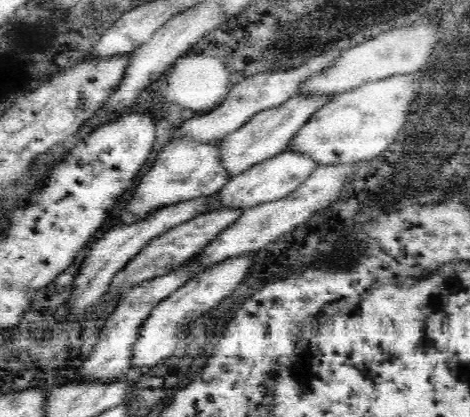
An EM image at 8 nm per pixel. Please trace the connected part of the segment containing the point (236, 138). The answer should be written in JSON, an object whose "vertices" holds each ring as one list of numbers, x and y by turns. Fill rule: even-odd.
{"vertices":[[297,95,290,97,285,103,277,105,278,107,267,109,257,113,243,127,236,129,233,133,228,133,220,141,220,162,228,173,229,177,235,177,251,169,257,163,263,163,277,153,281,153,288,146,288,141,297,135,297,131,303,127,303,124,321,109,328,101,331,101,335,95]]}

